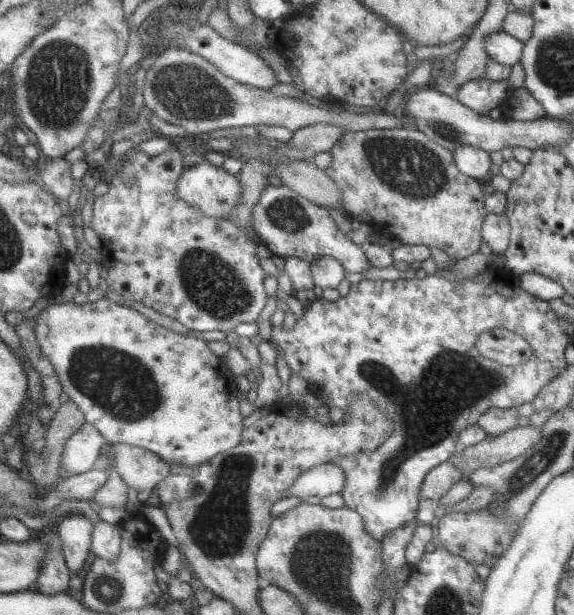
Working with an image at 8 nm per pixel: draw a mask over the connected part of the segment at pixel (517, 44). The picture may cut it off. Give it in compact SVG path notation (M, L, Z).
M502 29L486 34L482 37L482 44L484 44L484 50L486 50L489 59L498 62L498 64L511 68L513 64L521 60L523 42L502 32Z

